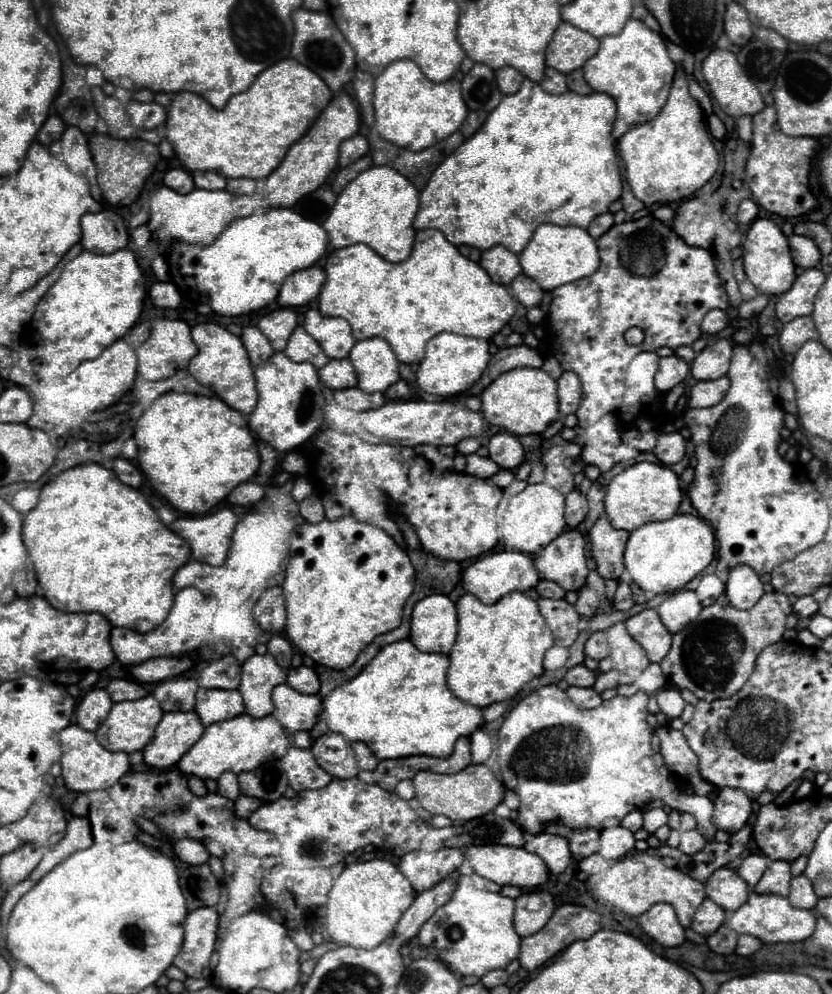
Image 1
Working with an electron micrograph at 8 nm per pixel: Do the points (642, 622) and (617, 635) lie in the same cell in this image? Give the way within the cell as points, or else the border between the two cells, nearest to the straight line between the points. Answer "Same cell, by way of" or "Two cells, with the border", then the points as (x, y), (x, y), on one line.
Two cells, with the border (625, 622), (629, 635), (643, 647), (647, 652), (647, 657)

